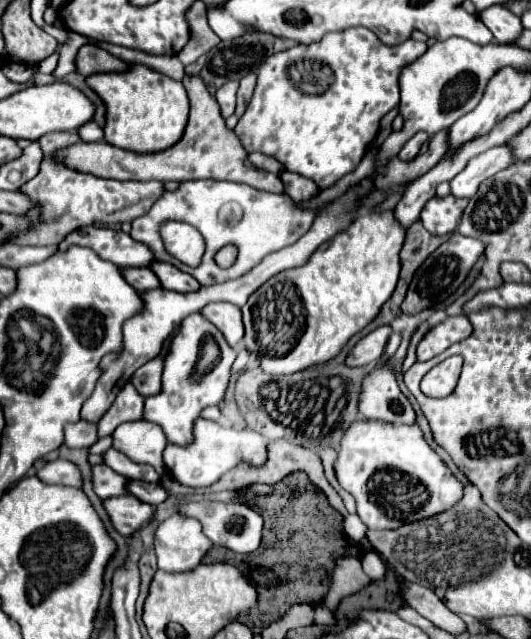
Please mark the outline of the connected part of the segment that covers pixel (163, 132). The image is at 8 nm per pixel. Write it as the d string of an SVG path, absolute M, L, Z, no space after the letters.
M131 65L127 73L103 73L87 77L87 83L107 105L105 141L133 153L159 153L173 147L185 133L189 97L183 83L145 65Z

